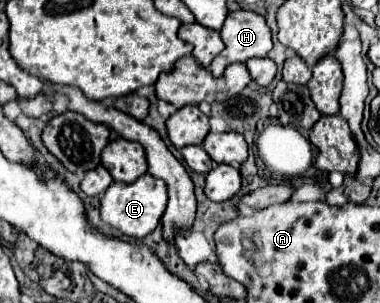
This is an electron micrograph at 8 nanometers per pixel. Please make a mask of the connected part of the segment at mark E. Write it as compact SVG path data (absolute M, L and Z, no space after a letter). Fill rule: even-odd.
M151 174L139 176L133 184L113 182L101 196L101 220L123 234L141 240L149 232L153 232L167 208L167 184Z

